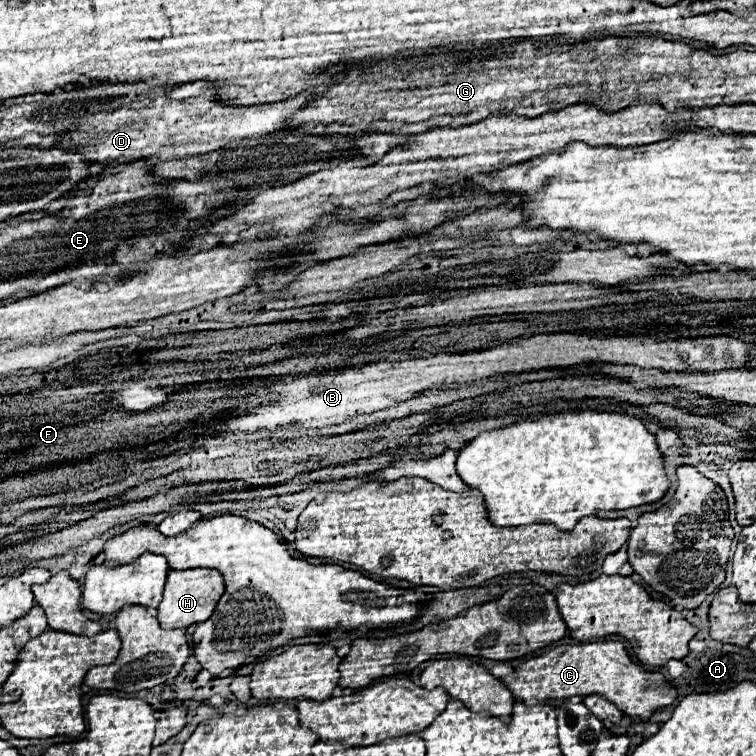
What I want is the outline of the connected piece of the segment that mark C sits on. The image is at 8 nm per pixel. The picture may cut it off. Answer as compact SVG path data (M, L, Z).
M619 640L557 644L537 656L521 660L513 674L503 678L503 684L507 684L513 696L527 706L535 706L549 698L585 698L589 694L601 694L617 704L621 712L639 720L649 720L653 710L669 706L677 698L673 686L669 686L669 690L665 688L665 676L637 666Z

